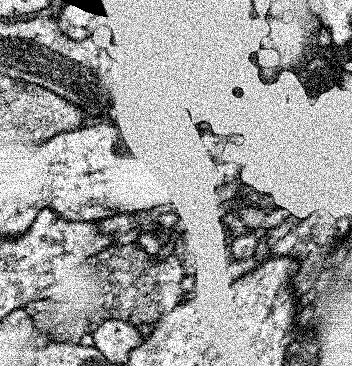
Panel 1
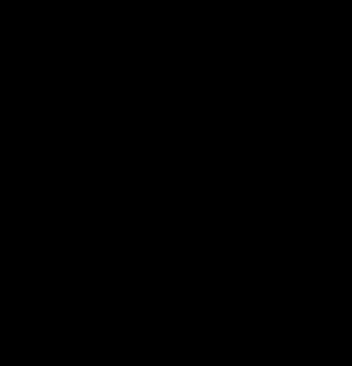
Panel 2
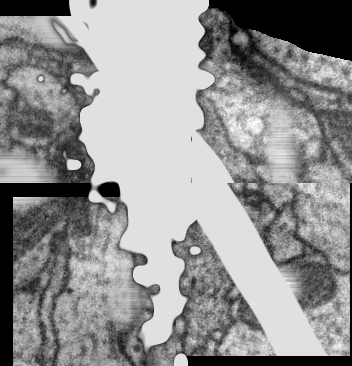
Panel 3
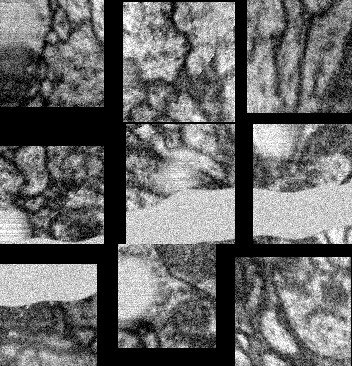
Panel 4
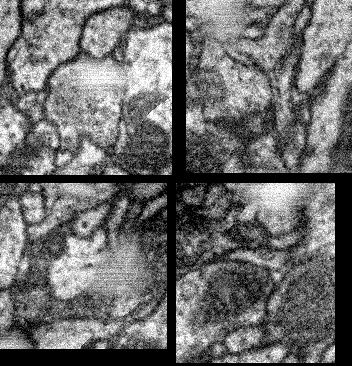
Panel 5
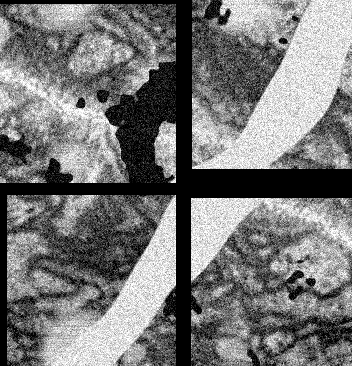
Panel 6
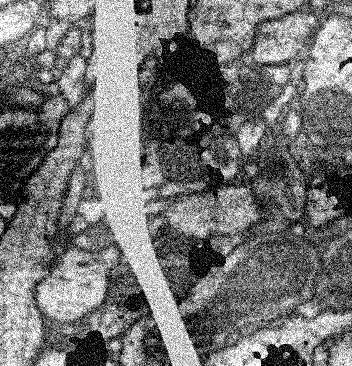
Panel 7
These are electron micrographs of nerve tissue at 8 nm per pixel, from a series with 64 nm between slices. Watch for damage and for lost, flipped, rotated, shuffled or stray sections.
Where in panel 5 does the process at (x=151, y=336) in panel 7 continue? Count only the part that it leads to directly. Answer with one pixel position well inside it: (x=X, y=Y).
(x=201, y=306)

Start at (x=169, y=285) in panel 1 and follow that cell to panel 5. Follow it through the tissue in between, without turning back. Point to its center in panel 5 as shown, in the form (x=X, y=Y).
(x=78, y=104)

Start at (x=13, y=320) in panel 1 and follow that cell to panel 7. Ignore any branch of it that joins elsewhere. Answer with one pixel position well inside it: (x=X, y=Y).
(x=279, y=38)

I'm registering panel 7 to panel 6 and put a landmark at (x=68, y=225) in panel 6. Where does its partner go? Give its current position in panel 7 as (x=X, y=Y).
(x=177, y=106)

